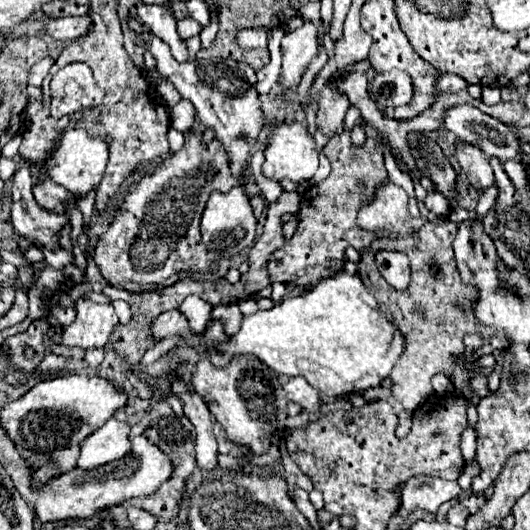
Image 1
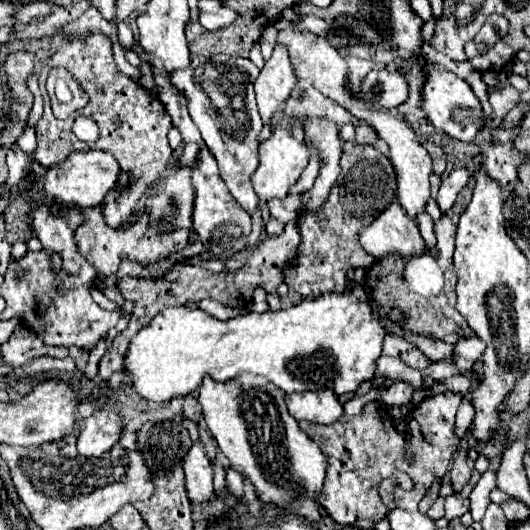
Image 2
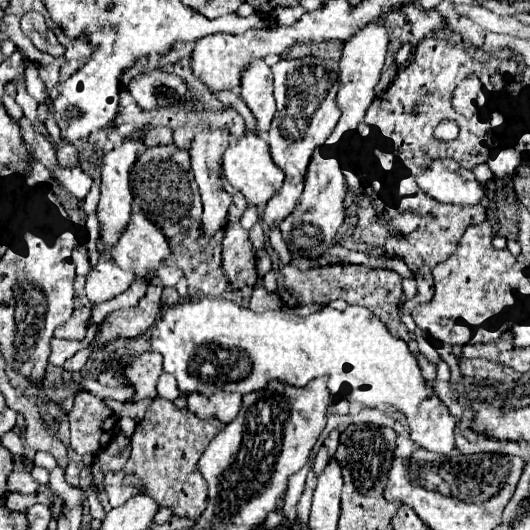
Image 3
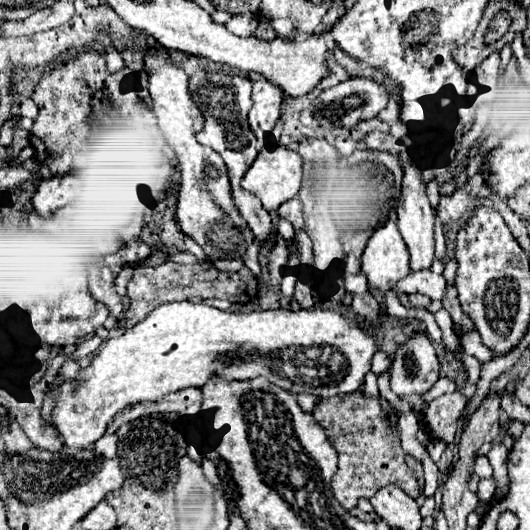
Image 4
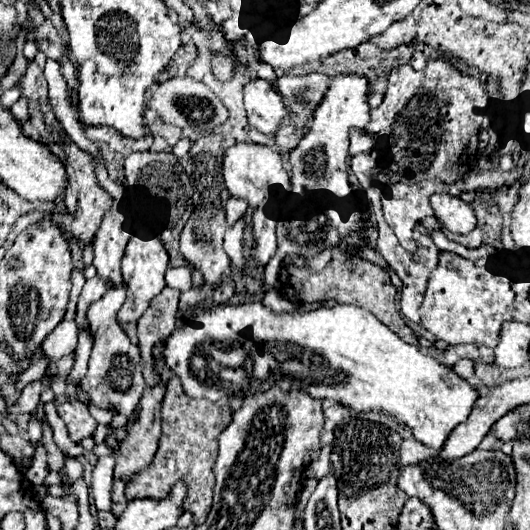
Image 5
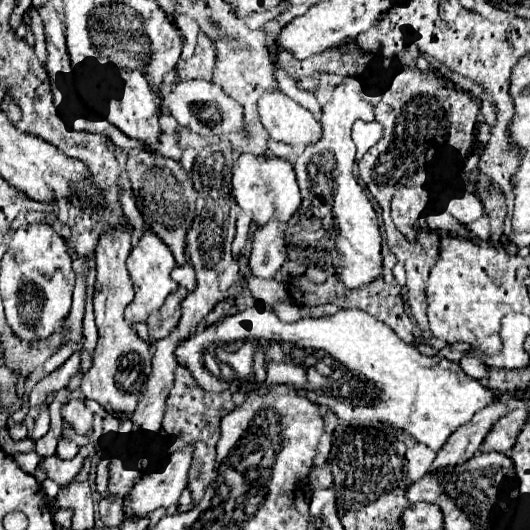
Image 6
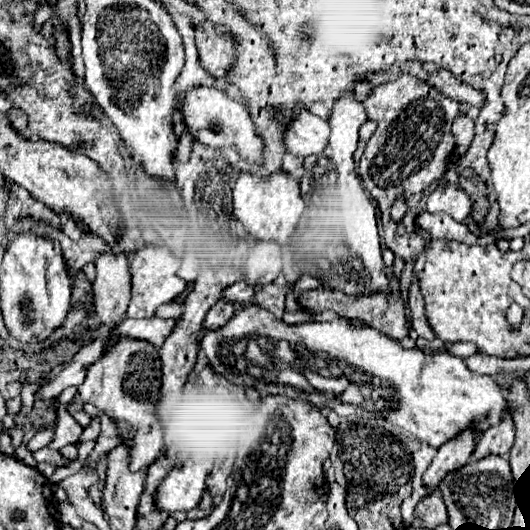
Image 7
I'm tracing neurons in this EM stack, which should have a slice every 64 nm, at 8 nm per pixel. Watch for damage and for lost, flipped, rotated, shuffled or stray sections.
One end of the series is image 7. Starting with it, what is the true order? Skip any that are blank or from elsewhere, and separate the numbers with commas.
7, 6, 5, 4, 3, 2, 1

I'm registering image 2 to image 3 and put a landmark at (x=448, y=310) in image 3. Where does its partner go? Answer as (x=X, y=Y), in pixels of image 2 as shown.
(x=81, y=310)

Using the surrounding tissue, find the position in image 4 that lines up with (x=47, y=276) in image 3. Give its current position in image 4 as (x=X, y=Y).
(x=482, y=275)

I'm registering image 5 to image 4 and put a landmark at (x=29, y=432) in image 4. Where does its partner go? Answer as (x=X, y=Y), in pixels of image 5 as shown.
(x=483, y=433)

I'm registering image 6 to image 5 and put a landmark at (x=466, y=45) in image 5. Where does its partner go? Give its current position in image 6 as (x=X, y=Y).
(x=461, y=47)

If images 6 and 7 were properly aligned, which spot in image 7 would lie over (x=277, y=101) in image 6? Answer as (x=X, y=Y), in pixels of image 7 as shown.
(x=279, y=103)

